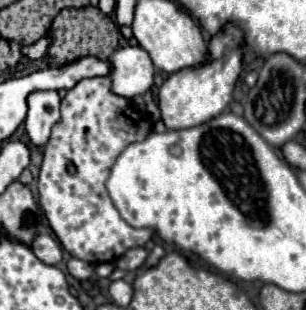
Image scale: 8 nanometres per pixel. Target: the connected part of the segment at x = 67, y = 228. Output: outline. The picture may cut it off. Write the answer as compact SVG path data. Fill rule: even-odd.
M110 77L82 79L72 89L68 89L66 97L62 99L62 121L54 125L50 141L44 149L44 161L42 161L42 169L40 169L40 177L38 177L38 193L40 193L40 205L44 209L44 215L52 227L54 235L58 237L58 241L70 255L74 255L82 261L88 261L92 265L114 263L126 251L130 251L134 247L144 247L152 239L152 235L154 235L152 229L136 229L120 217L118 209L114 207L114 203L106 191L106 181L110 177L110 169L112 169L116 157L130 143L144 141L150 133L152 133L150 117L140 113L130 103L130 99L112 93ZM70 165L76 167L74 173L68 171Z

